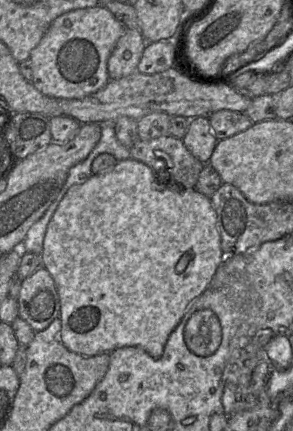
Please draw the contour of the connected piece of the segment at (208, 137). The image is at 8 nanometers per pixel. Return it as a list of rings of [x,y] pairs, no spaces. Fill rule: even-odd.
[[[208,117],[190,119],[188,130],[182,139],[186,148],[203,163],[208,163],[218,142],[212,132]]]

